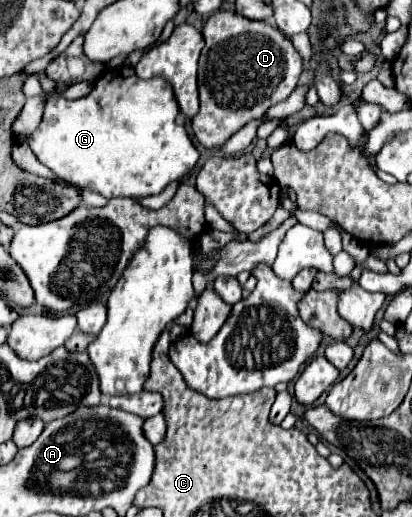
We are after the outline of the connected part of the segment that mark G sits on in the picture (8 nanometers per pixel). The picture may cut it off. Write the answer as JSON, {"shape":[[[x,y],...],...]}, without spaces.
{"shape":[[[120,65],[106,71],[92,85],[86,97],[68,101],[64,97],[48,99],[42,123],[28,137],[28,145],[42,165],[52,169],[60,179],[70,181],[80,189],[92,189],[106,199],[114,197],[148,197],[160,193],[168,183],[190,173],[198,161],[198,151],[192,145],[184,127],[176,125],[178,103],[172,87],[164,79],[142,81],[130,65]]]}

